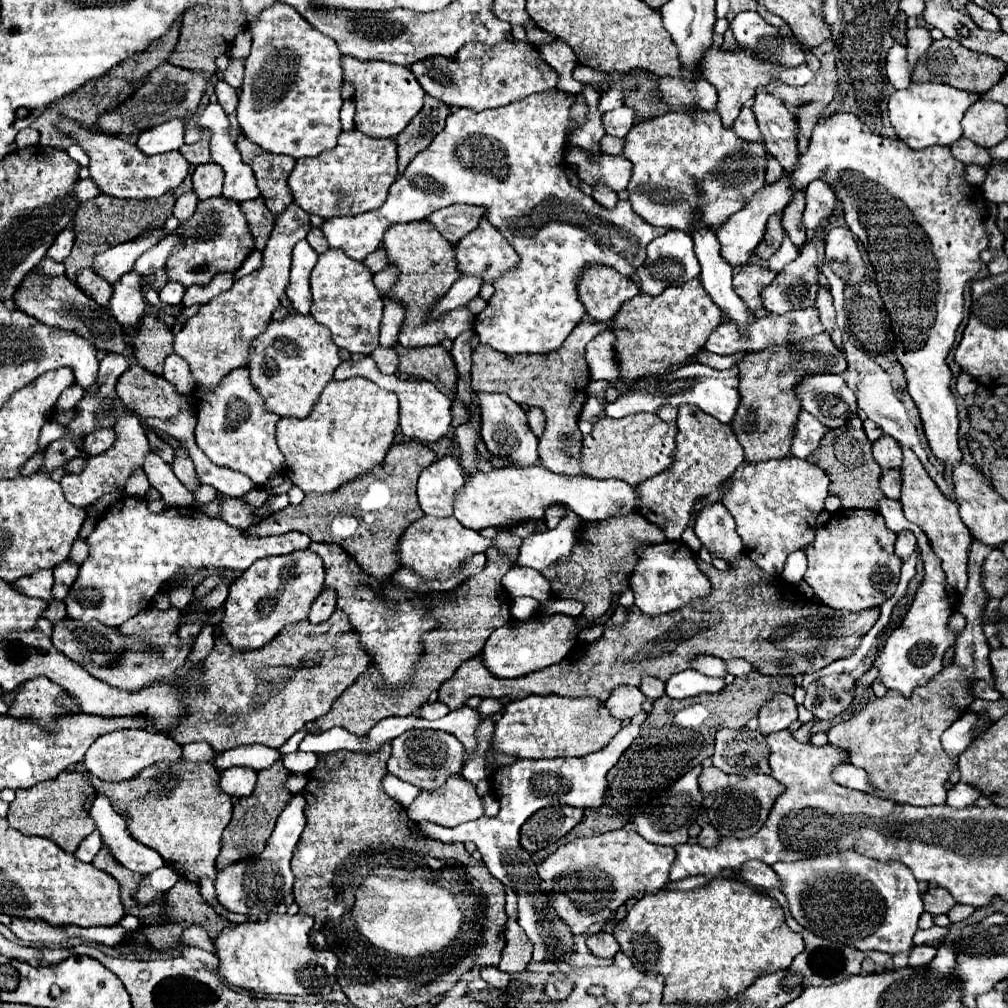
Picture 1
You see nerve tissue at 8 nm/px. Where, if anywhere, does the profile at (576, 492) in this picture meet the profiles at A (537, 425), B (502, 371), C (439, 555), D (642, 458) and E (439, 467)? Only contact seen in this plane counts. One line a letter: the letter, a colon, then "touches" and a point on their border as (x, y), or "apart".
A: apart
B: touches (557, 472)
C: touches (465, 526)
D: touches (608, 478)
E: touches (455, 494)

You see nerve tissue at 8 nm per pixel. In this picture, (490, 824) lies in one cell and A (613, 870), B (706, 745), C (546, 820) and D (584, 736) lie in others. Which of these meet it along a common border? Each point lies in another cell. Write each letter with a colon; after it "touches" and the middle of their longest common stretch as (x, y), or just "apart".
A: touches (549, 905)
B: touches (614, 766)
C: touches (535, 813)
D: touches (571, 757)

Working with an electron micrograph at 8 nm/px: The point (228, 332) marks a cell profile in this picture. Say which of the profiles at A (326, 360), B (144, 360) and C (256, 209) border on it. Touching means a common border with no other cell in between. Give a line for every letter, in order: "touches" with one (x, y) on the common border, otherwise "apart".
A: touches (253, 341)
B: touches (172, 343)
C: touches (269, 235)

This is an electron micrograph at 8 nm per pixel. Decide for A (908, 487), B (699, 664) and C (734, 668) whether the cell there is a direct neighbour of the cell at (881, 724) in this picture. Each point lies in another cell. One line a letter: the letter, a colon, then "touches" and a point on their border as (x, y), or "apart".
A: touches (966, 567)
B: apart
C: apart

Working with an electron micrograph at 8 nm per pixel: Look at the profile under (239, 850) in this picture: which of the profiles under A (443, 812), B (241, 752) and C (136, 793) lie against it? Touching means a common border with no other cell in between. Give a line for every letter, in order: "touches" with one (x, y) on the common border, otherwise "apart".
A: apart
B: touches (270, 766)
C: touches (221, 837)

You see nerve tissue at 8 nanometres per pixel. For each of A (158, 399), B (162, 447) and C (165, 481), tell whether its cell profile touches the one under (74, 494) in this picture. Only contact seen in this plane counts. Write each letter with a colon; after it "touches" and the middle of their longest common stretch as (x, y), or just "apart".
A: touches (133, 412)
B: touches (147, 440)
C: touches (144, 457)

